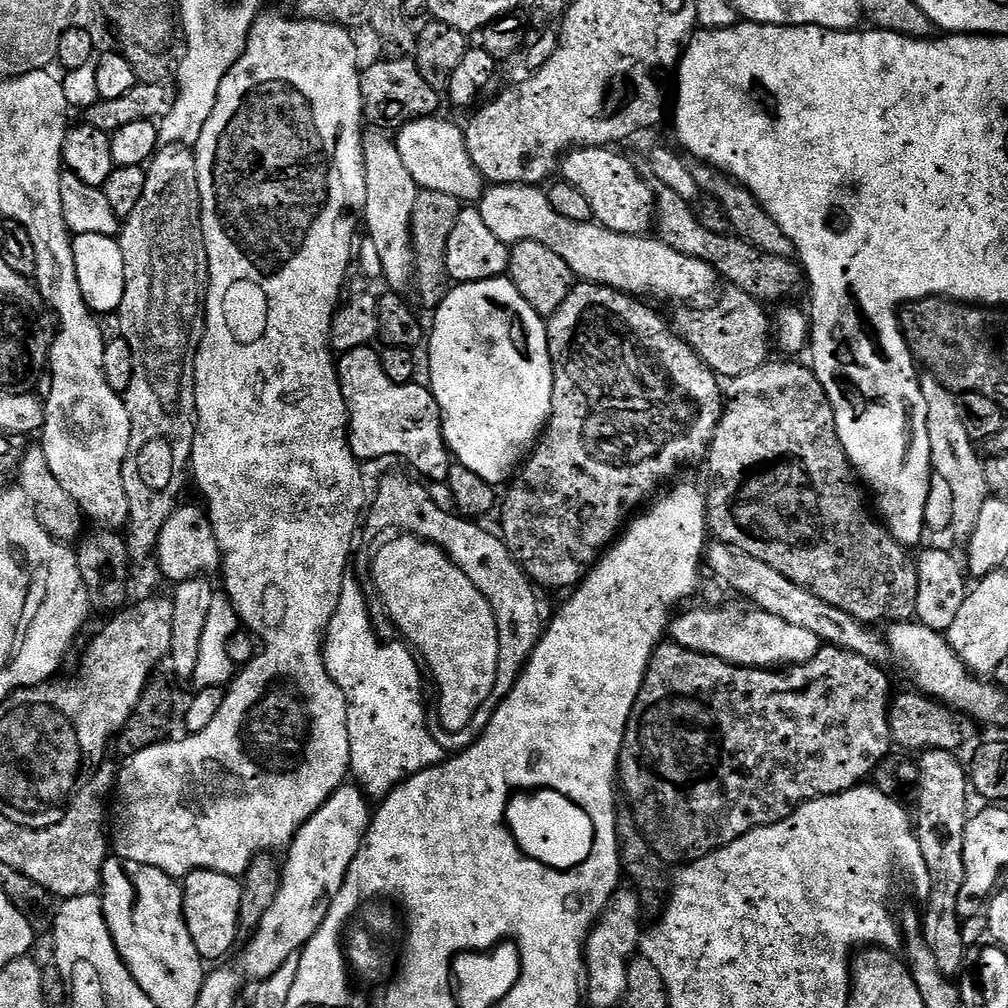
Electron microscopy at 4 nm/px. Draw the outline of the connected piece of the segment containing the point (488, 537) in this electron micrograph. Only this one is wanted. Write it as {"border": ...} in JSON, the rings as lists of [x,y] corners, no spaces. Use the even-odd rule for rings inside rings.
{"border":[[[392,472],[389,476],[382,477],[376,488],[376,497],[373,500],[371,497],[366,508],[366,519],[358,536],[360,545],[354,552],[354,579],[360,588],[368,590],[373,587],[372,557],[376,555],[377,544],[381,539],[379,536],[391,528],[400,528],[396,530],[403,530],[409,536],[417,536],[420,540],[441,548],[452,557],[458,570],[462,570],[462,574],[466,574],[470,582],[474,582],[474,586],[482,590],[482,598],[486,598],[486,602],[490,602],[490,610],[494,610],[500,639],[494,690],[490,698],[482,702],[482,706],[478,706],[480,729],[485,732],[494,710],[508,697],[540,641],[542,623],[540,624],[540,604],[536,601],[538,592],[528,575],[516,565],[516,559],[508,553],[503,539],[495,531],[487,532],[480,525],[483,523],[475,519],[465,518],[451,511],[443,512],[439,502],[428,496],[427,490],[423,488],[425,485],[419,479],[408,476]]]}

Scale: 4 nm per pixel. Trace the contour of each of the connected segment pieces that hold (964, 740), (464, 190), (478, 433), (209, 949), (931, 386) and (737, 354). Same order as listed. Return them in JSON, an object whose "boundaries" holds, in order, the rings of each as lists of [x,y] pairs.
{"boundaries":[[[[912,692],[898,697],[897,700],[895,697],[888,710],[892,743],[897,749],[909,748],[915,754],[920,754],[927,749],[950,751],[956,754],[960,752],[959,748],[966,747],[975,738],[978,724],[971,716],[961,714],[923,694]]],[[[440,119],[411,120],[399,129],[394,136],[398,154],[402,154],[402,162],[406,170],[410,170],[410,178],[414,178],[421,189],[438,190],[461,202],[479,201],[486,191],[486,181],[466,150],[464,128]]],[[[495,276],[492,280],[482,282],[470,282],[469,284],[456,284],[449,287],[444,301],[435,309],[436,316],[430,320],[430,335],[426,340],[428,348],[428,376],[434,398],[440,407],[440,425],[444,431],[444,440],[448,444],[448,451],[452,453],[455,463],[466,466],[466,470],[474,470],[478,478],[490,482],[493,486],[507,485],[513,479],[514,473],[521,467],[522,461],[535,449],[543,431],[548,426],[548,419],[552,413],[552,391],[554,390],[554,378],[552,377],[552,359],[548,349],[548,325],[545,317],[540,316],[518,294],[511,279],[504,276]]],[[[198,870],[183,877],[184,921],[190,930],[190,938],[198,950],[200,959],[205,962],[220,962],[224,955],[238,944],[238,906],[242,902],[241,881],[234,876],[227,876],[214,870]]],[[[930,374],[920,376],[922,398],[926,398],[926,430],[930,430],[930,456],[935,475],[950,485],[950,498],[954,498],[954,514],[951,531],[958,539],[968,542],[976,529],[982,508],[990,498],[988,472],[976,453],[977,445],[972,442],[962,422],[962,410],[957,393],[952,392],[938,378]]],[[[731,286],[719,293],[720,301],[713,308],[680,306],[674,319],[674,330],[702,358],[706,367],[720,378],[741,376],[758,366],[769,363],[768,351],[774,348],[774,328],[770,316],[764,313],[765,305]]]]}

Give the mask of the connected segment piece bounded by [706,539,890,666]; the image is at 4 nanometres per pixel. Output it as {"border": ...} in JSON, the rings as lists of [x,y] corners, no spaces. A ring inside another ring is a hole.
{"border":[[[713,539],[706,548],[706,568],[726,587],[745,596],[749,605],[755,606],[759,611],[774,614],[774,618],[782,618],[782,622],[790,622],[790,626],[802,626],[802,630],[810,630],[810,634],[817,636],[825,645],[857,652],[871,664],[884,666],[890,660],[887,643],[881,637],[879,640],[869,625],[862,624],[850,614],[822,602],[822,598],[810,594],[810,590],[802,590],[794,582],[790,582],[786,574],[778,574],[774,566],[766,566],[766,562],[758,562],[758,558],[750,558],[750,554],[739,552],[734,546]]]}

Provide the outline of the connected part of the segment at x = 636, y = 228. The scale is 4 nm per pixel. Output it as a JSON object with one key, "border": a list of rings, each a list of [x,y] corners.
{"border":[[[578,148],[569,151],[563,157],[558,169],[563,183],[582,190],[586,202],[590,202],[595,223],[601,228],[609,228],[611,232],[621,232],[623,236],[643,236],[653,227],[656,218],[656,193],[653,185],[643,180],[636,173],[636,168],[624,156],[619,156],[619,151],[607,148]]]}

